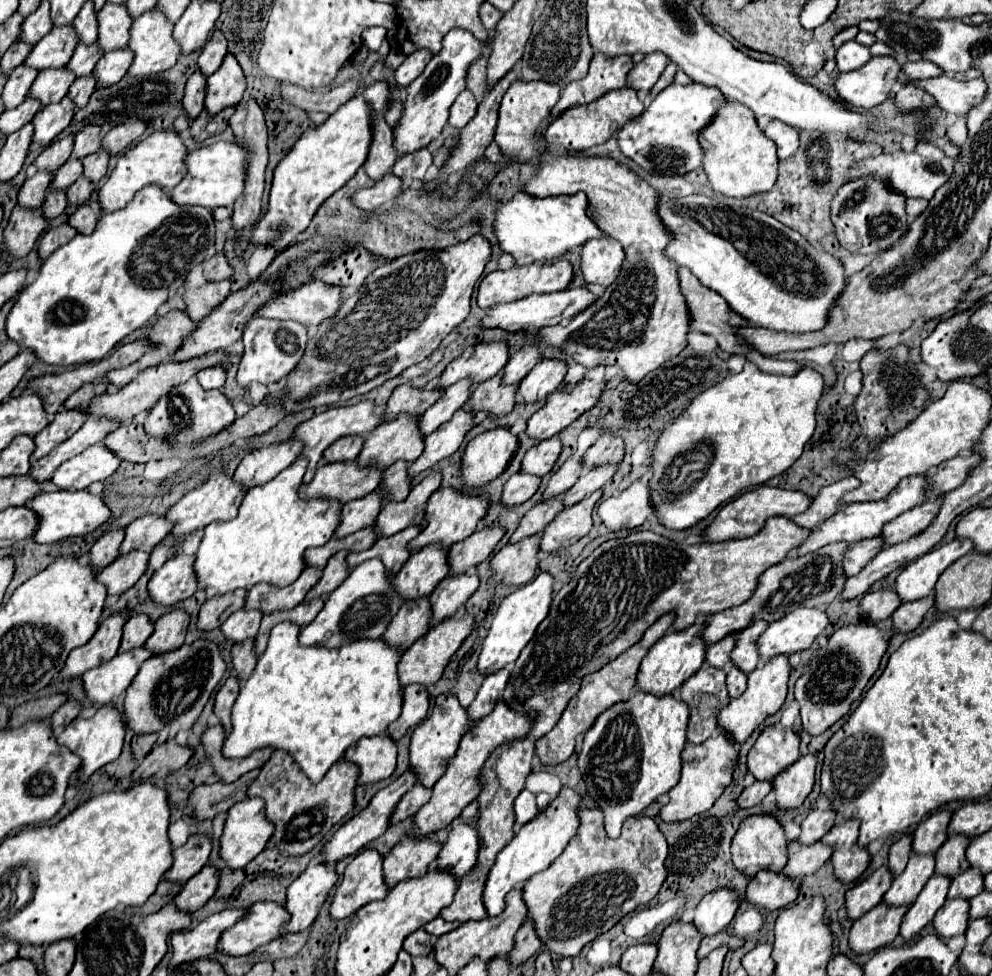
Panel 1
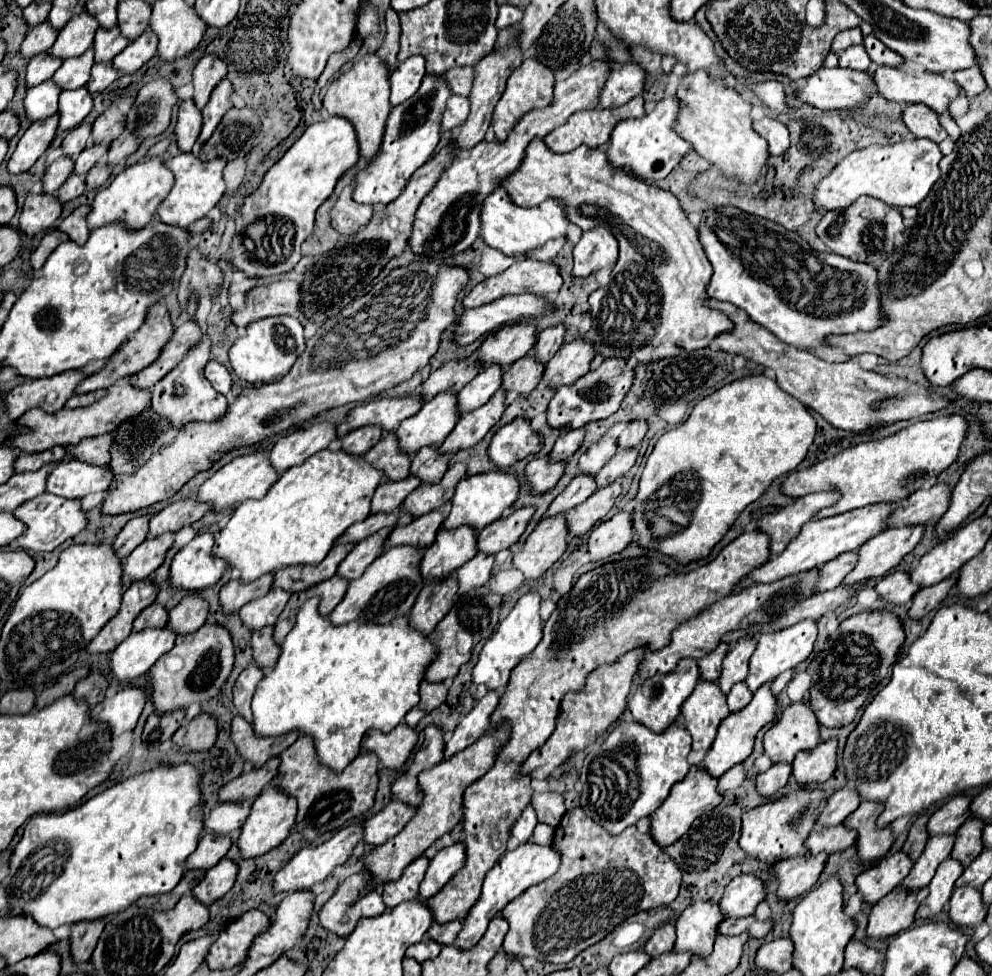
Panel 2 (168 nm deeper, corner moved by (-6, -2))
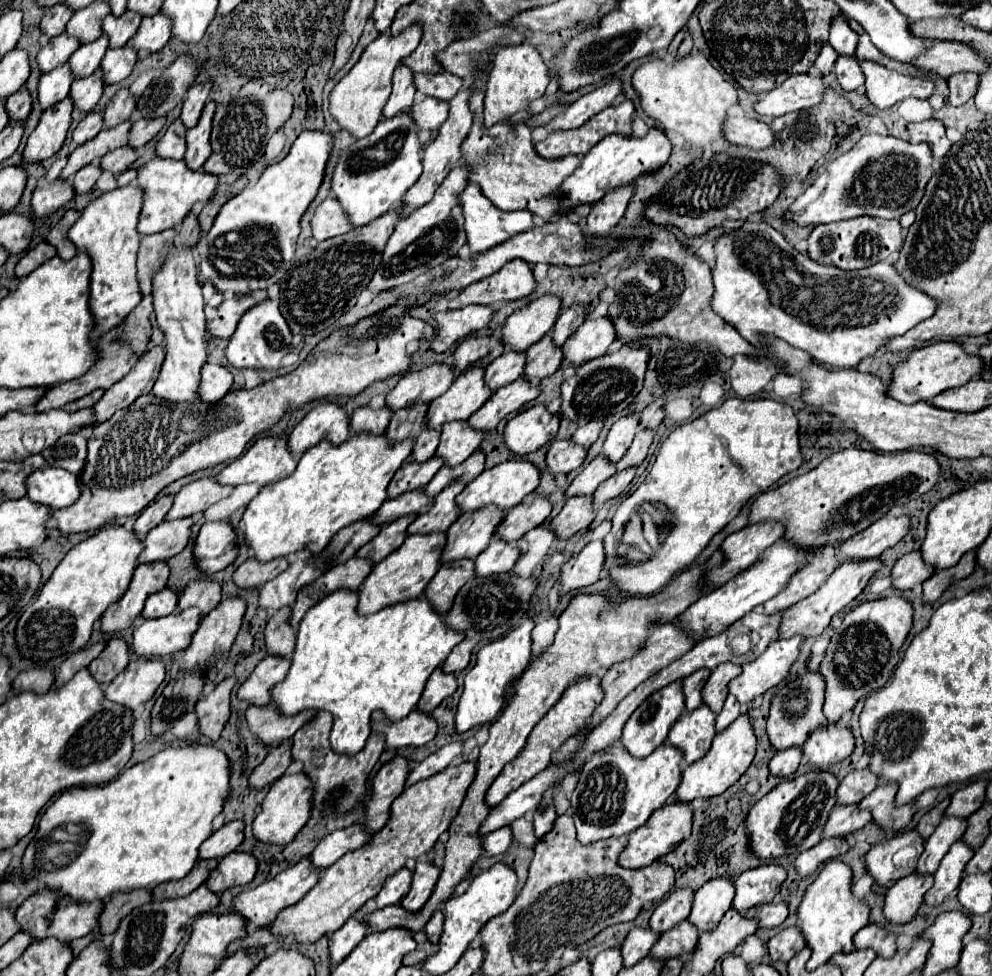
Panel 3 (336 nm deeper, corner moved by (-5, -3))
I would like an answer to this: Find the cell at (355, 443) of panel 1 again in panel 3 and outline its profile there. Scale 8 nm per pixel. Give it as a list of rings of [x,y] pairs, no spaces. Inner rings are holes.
[[[364,405],[352,413],[350,429],[352,429],[352,433],[368,431],[368,433],[382,435],[390,423],[390,417],[392,417],[392,411],[386,405],[380,409],[370,409],[368,405]]]

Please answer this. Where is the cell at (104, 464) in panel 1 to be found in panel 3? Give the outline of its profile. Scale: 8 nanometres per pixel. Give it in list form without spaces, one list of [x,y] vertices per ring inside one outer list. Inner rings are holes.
[[[42,465],[26,479],[26,497],[52,509],[68,507],[76,501],[76,495],[80,495],[78,477],[58,467]]]

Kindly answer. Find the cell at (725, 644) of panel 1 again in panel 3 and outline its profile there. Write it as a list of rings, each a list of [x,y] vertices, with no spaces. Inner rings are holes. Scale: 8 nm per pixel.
[[[696,671],[696,675],[690,675],[688,679],[682,681],[682,691],[684,691],[684,699],[686,699],[686,711],[694,711],[702,705],[700,701],[700,691],[708,679],[708,671]]]

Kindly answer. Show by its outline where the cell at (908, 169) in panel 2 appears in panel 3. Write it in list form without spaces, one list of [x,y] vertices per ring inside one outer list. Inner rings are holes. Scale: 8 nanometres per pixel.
[[[864,135],[856,147],[826,167],[826,171],[800,195],[800,199],[790,205],[784,219],[800,227],[834,223],[860,215],[900,219],[900,215],[918,207],[924,187],[934,173],[932,163],[930,147],[924,143],[914,145],[890,135]]]

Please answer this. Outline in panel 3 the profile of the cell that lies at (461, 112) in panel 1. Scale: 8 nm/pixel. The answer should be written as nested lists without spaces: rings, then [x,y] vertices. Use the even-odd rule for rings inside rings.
[[[424,97],[420,103],[414,103],[408,111],[416,129],[438,129],[440,123],[448,117],[448,103],[432,97]]]

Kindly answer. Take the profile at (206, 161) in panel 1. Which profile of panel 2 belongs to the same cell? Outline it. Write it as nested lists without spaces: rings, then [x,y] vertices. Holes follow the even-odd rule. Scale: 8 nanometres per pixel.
[[[187,152],[187,154],[179,154],[175,158],[169,158],[167,164],[169,164],[169,170],[173,170],[173,174],[175,174],[175,186],[169,192],[169,196],[165,198],[165,202],[161,202],[161,206],[157,208],[157,216],[169,224],[189,226],[195,220],[207,216],[219,204],[221,196],[225,194],[227,186],[223,180],[223,168],[225,168],[227,160],[217,156],[213,160],[201,162],[199,156],[195,156],[193,152]]]

